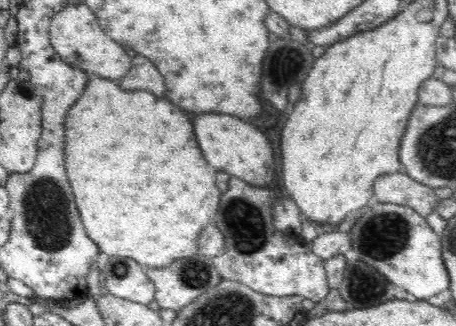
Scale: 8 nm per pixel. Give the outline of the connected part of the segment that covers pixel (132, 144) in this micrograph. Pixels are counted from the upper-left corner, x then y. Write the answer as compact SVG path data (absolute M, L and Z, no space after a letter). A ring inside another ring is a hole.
M89 76L83 94L79 96L77 102L71 104L71 108L69 108L67 116L65 116L64 125L67 177L86 234L91 241L95 242L99 250L118 258L131 258L131 260L134 260L145 269L165 268L175 260L191 258L193 254L198 253L198 239L207 224L211 224L211 222L214 224L215 212L219 209L223 193L219 188L215 188L217 186L217 170L213 170L205 162L205 158L203 158L203 154L199 150L200 146L193 132L193 126L189 124L189 118L187 118L187 114L183 110L173 106L169 100L157 98L157 96L153 96L146 90L123 90L116 81L101 78L100 76Z

